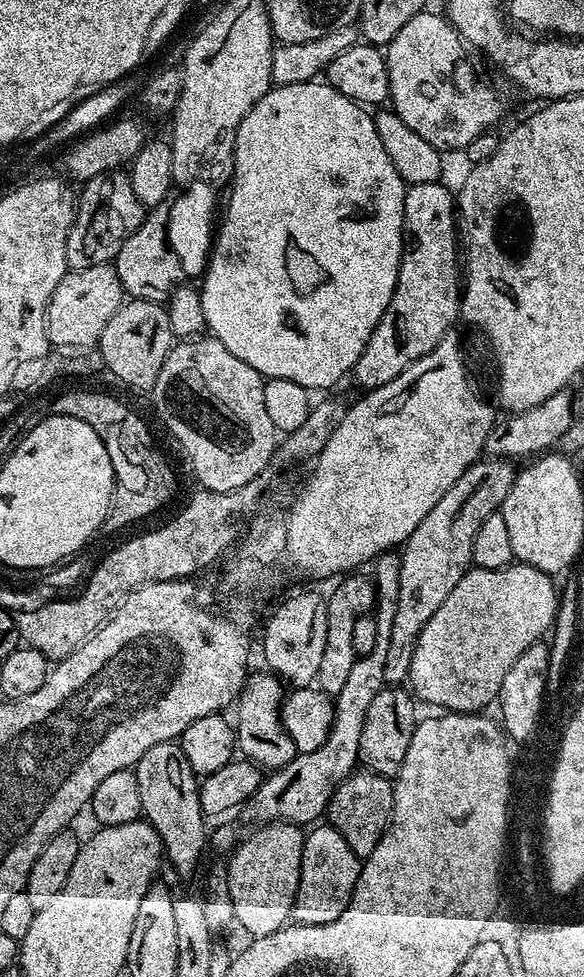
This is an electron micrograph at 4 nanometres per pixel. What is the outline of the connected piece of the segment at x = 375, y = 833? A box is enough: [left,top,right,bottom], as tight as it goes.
[326,770,393,858]

